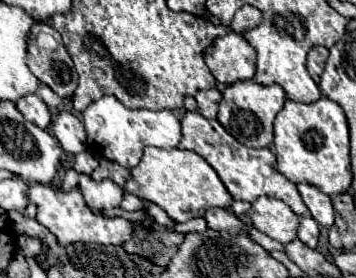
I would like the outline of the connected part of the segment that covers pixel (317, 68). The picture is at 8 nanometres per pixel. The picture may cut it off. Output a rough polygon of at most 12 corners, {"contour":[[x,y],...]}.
{"contour":[[314,46],[308,52],[308,72],[316,82],[324,72],[328,50]]}

